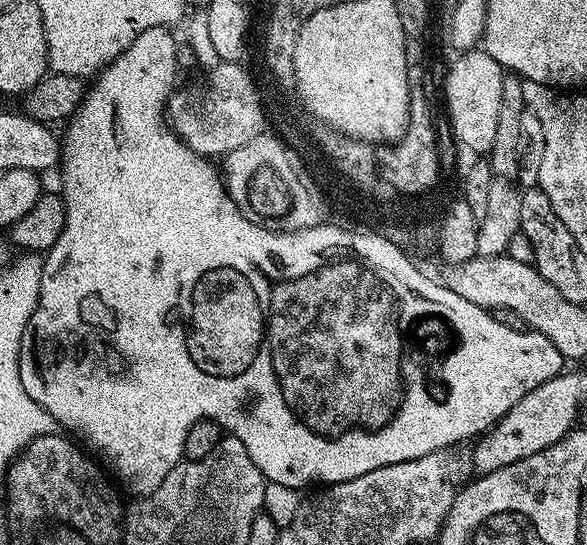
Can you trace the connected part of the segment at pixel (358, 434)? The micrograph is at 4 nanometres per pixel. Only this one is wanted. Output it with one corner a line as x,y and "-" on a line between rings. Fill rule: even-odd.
170,27
150,28
139,35
112,64
107,65
106,68
102,69
90,81
89,87
84,91
83,98
79,102
79,107
75,109
75,112
66,121
65,127
67,127
67,133
62,133
61,136
63,229
61,230
61,236
57,238
57,242
53,242
53,246
43,256
39,301
29,318
29,322
25,326
25,334
21,338
21,350
19,351
21,386
25,386
25,394
29,394
29,398
33,398
33,402
37,402
37,406
41,406
47,411
55,420
56,425
63,427
64,424
68,428
66,431
72,437
80,438
79,436
83,436
84,441
82,440
82,443
92,453
100,452
104,460
102,460
102,463
108,469
111,467
119,475
120,481
118,480
118,483
120,485
123,483
129,491
136,492
134,495
139,498
148,496
150,492
157,490
157,486
161,486
161,482
165,482
165,474
169,474
169,470
173,470
173,466
177,466
184,459
185,434
189,434
189,429
193,427
193,422
198,420
215,420
226,435
235,436
241,442
241,446
245,446
249,458
253,458
257,470
261,470
264,480
270,483
280,484
281,486
293,486
303,490
306,489
306,484
326,486
328,484
336,484
337,482
345,482
349,478
361,478
361,474
369,474
369,470
381,470
381,466
425,458
425,454
433,454
433,450
441,450
442,448
458,445
458,440
469,439
468,441
470,441
472,438
478,437
486,432
487,429
492,428
500,416
504,416
509,409
517,406
517,402
521,402
521,398
525,398
525,394
529,394
529,390
537,390
537,386
541,386
541,382
549,382
554,376
564,371
565,357
559,353
557,346
553,346
553,342
549,342
549,338
538,334
525,334
521,330
509,330
508,328
499,327
499,323
494,320
490,311
484,310
484,308
476,304
471,304
466,298
461,298
461,294
451,293
447,285
438,279
435,279
436,281
427,280
427,272
423,268
419,270
414,267
411,268
410,264
407,264
407,260
402,259
404,255
402,247
394,239
388,238
386,235
384,235
385,237
380,236
378,231
374,230
372,234
362,236
355,236
351,230
340,233
337,230
322,229
274,232
249,222
249,218
245,218
240,214
237,206
227,197
220,169
216,165
214,168
211,165
214,163
208,157
198,156
169,127
169,121
165,113
167,102
171,99
172,91
177,84
175,72
177,73
179,68
176,48
177,37
175,38
171,32
174,31

